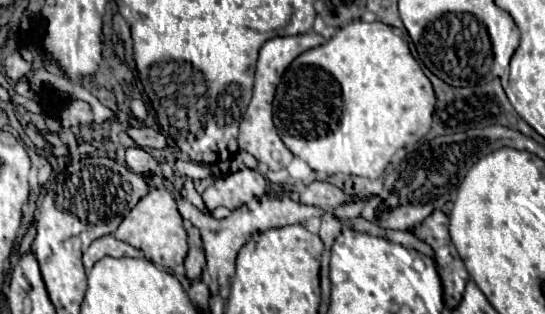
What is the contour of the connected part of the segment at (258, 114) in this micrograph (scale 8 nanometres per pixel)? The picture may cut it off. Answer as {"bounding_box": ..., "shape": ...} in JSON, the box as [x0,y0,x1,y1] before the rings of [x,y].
{"bounding_box":[238,31,326,171],"shape":[[[314,31],[302,33],[302,35],[292,35],[292,37],[274,37],[270,41],[266,41],[260,49],[260,57],[258,57],[258,67],[255,69],[254,95],[252,101],[244,113],[244,119],[240,123],[240,135],[238,135],[238,145],[240,149],[248,151],[250,155],[254,155],[260,163],[266,163],[272,171],[280,171],[284,167],[288,167],[288,163],[294,159],[294,155],[288,151],[288,147],[282,143],[282,139],[276,133],[276,127],[273,123],[273,99],[276,85],[282,79],[282,73],[286,71],[286,67],[304,51],[322,45],[326,39]]]}

